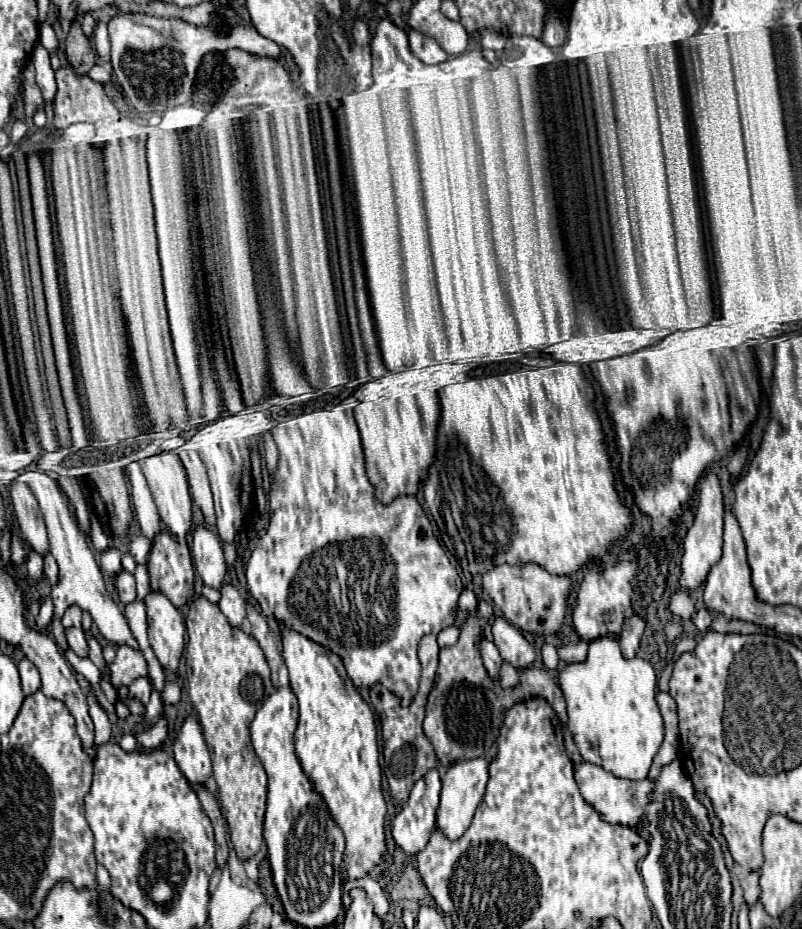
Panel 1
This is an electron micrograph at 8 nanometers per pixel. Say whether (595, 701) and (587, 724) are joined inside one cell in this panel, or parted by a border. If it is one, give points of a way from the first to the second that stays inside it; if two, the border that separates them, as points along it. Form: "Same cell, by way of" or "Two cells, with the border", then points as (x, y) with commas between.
Same cell, by way of (586, 713)

